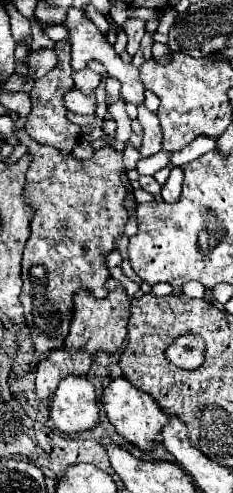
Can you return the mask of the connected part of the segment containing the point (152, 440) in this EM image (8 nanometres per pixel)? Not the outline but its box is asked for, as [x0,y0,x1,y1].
[103,379,169,451]

